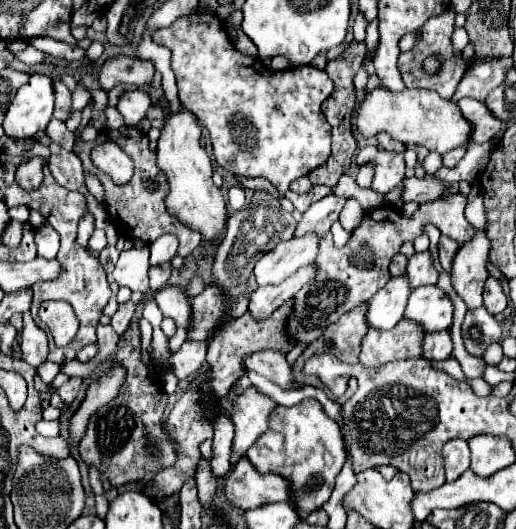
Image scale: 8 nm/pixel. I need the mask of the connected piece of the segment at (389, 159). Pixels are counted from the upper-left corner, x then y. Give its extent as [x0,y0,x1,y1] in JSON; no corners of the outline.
[356,146,405,194]

